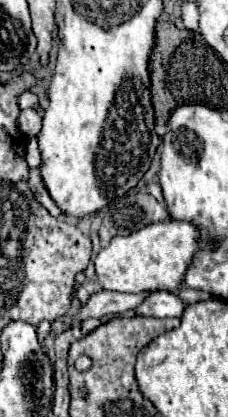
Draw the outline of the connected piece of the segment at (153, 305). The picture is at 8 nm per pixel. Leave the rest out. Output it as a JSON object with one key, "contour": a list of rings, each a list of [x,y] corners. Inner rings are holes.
{"contour":[[[152,292],[148,294],[140,308],[136,308],[136,316],[154,316],[154,318],[180,318],[184,312],[184,304],[176,294],[170,292]]]}

